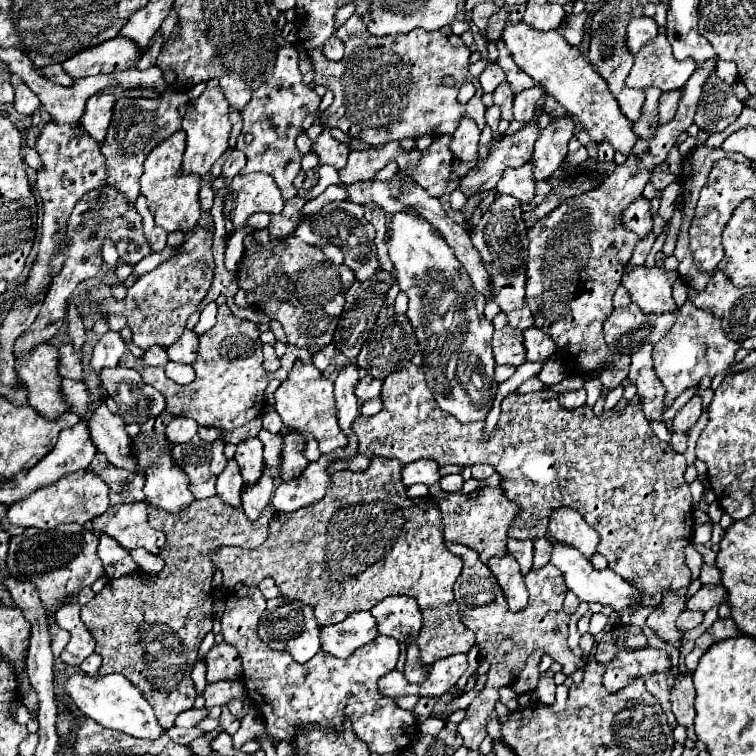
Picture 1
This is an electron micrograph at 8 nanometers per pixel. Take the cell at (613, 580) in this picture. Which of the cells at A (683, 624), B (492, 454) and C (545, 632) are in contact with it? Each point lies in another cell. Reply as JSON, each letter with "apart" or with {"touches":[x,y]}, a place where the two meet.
{"A":"apart","B":{"touches":[627,582]},"C":{"touches":[559,573]}}

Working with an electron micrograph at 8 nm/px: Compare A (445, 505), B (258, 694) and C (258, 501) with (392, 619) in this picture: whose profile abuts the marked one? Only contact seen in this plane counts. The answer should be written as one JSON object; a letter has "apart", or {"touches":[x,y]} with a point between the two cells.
{"A":"apart","B":{"touches":[389,636]},"C":"apart"}

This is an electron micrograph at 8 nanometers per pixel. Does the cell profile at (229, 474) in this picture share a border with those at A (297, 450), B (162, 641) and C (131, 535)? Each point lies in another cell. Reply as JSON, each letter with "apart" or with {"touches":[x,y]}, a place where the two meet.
{"A":"apart","B":{"touches":[226,504]},"C":"apart"}

